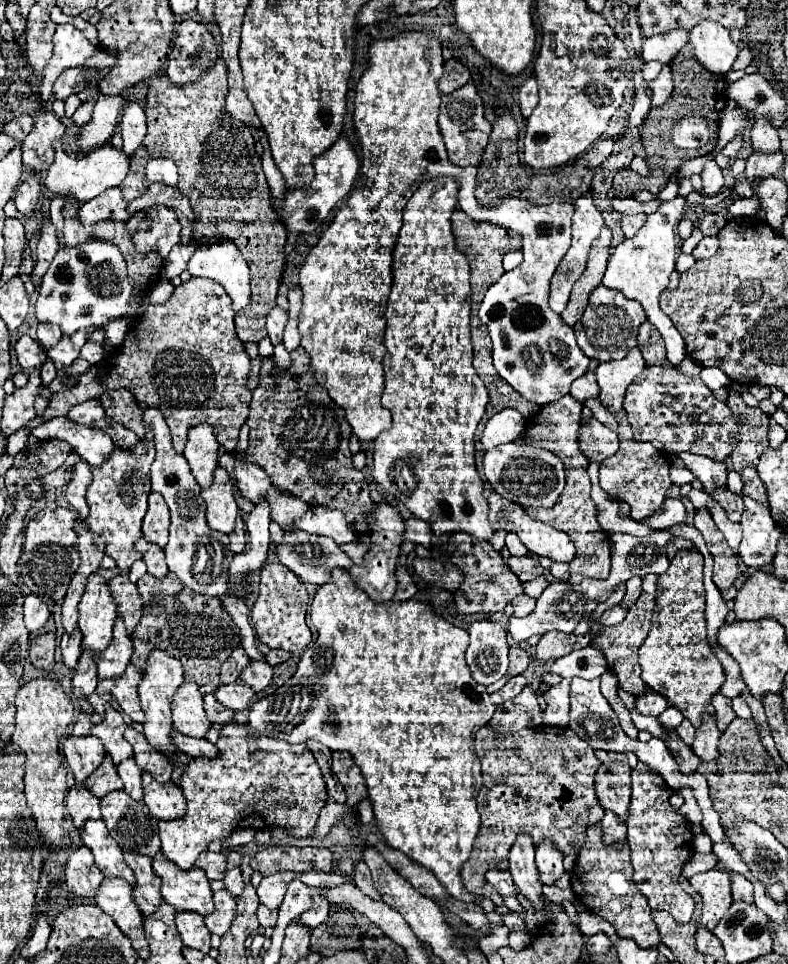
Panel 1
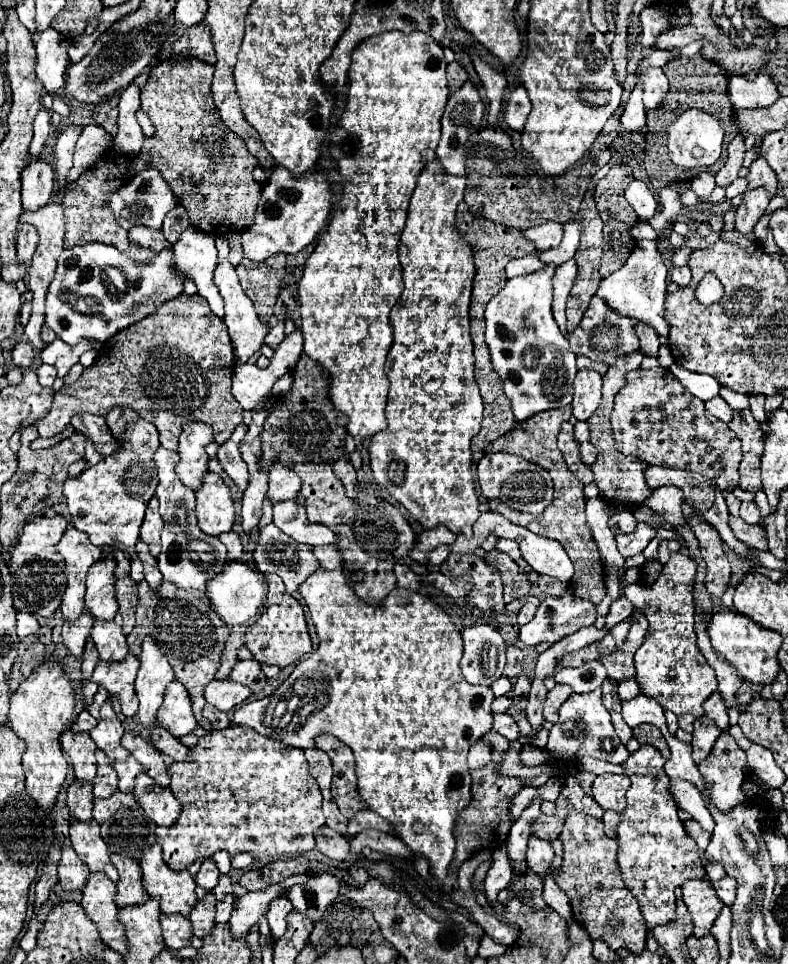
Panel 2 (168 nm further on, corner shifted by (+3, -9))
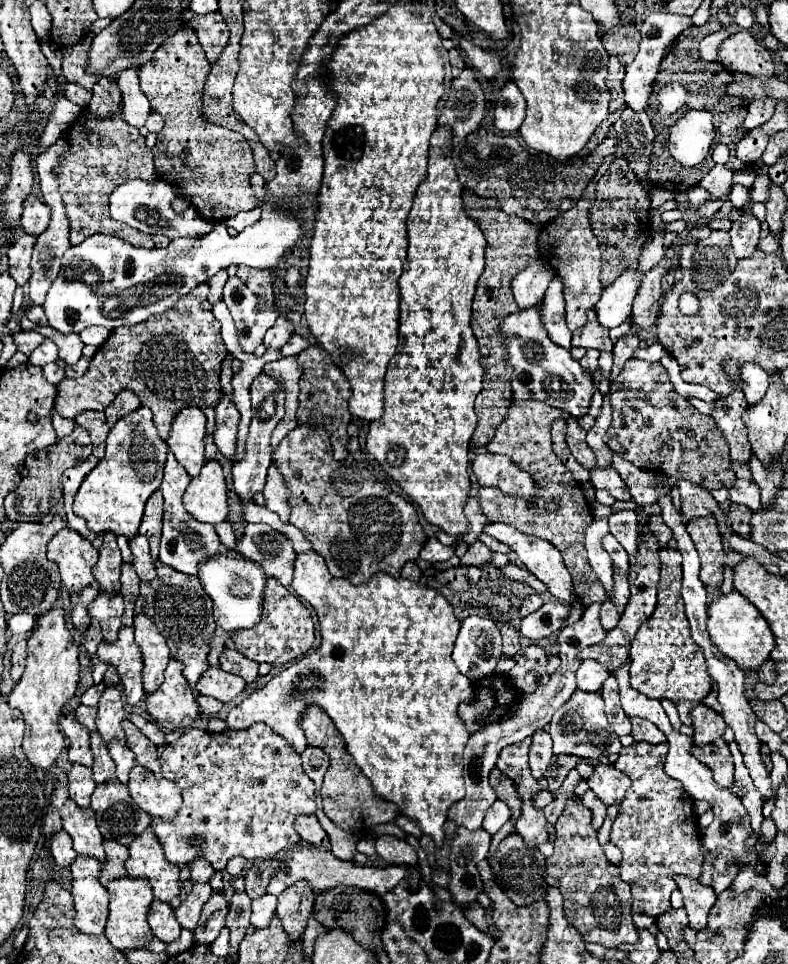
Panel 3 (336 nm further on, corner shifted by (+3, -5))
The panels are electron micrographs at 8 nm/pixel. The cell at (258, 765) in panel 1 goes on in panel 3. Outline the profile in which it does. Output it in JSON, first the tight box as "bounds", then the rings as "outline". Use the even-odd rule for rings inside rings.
{"bounds":[150,724,316,870],"outline":[[[266,724],[220,734],[192,728],[176,742],[166,744],[160,764],[164,778],[174,780],[182,790],[182,806],[176,816],[172,820],[152,820],[150,824],[166,860],[172,864],[188,864],[194,858],[204,858],[214,870],[224,870],[232,856],[244,856],[248,860],[272,858],[280,850],[296,848],[300,836],[294,830],[294,818],[298,814],[314,814],[316,810],[316,788],[306,776],[300,756]]]}

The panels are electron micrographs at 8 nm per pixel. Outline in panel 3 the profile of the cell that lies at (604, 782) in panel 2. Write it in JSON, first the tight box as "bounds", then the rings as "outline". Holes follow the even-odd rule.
{"bounds":[588,764,630,806],"outline":[[[598,764],[588,778],[588,786],[606,806],[610,806],[622,802],[624,792],[630,788],[630,778],[612,764]]]}

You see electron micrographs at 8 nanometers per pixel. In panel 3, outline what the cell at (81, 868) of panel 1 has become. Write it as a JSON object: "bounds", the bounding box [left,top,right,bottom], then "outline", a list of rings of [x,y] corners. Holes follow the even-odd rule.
{"bounds":[50,830,76,868],"outline":[[[64,830],[52,832],[50,852],[52,852],[56,864],[58,864],[58,866],[64,866],[64,868],[68,868],[68,866],[72,864],[72,860],[76,858],[76,852],[74,852],[74,848],[72,848],[72,842],[70,842],[68,834],[64,834]]]}

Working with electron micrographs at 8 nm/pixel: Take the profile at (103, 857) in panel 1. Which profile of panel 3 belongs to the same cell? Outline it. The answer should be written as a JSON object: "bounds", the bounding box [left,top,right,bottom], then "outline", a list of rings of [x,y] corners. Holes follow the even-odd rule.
{"bounds":[60,800,106,862],"outline":[[[66,800],[60,808],[62,828],[70,834],[74,850],[86,856],[94,856],[104,862],[106,854],[102,850],[102,834],[96,826],[96,816],[92,808],[80,808],[76,802]]]}

